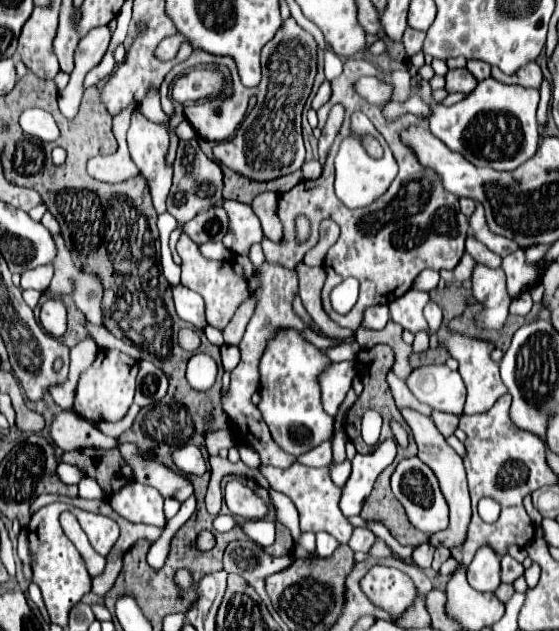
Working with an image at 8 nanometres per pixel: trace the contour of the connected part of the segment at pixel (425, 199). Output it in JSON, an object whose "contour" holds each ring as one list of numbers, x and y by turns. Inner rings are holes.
{"contour":[[347,59,345,69,341,73,339,79,331,81,333,87,333,95,329,99,329,105,333,107,335,103,343,103,345,107,345,123,341,133,337,135,335,143,329,149,327,161,323,169,323,175,317,181,301,181,299,185,295,185,291,191,279,195,279,219,285,227,285,237,283,243,274,243,266,237,263,238,261,246,263,253,267,259,277,259,277,263,283,263,283,267,295,267,295,263,299,263,305,255,305,251,309,251,313,247,313,243,317,243,319,237,319,223,323,219,333,219,339,227,341,227,341,235,337,239,337,243,329,249,323,269,327,273,325,279,325,289,321,293,321,301,323,301,323,311,341,327,347,329,357,329,363,317,363,311,369,305,377,305,377,303,391,303,395,299,399,299,401,295,405,295,415,277,423,271,423,269,453,269,463,253,465,253,465,237,467,237,467,217,459,211,459,201,455,195,443,191,443,185,439,183,439,177,433,171,427,171,425,167,415,167,415,153,409,151,407,147,403,147,399,133,409,127,409,125,417,125,423,123,423,119,405,113,395,121,387,121,383,117,383,107,385,105,373,105,367,103,357,91,355,91,355,83,359,77,367,75,367,71,363,73,363,69,373,67,369,61,361,61,361,59],[353,111,363,111,371,123,379,129,379,133,387,139,397,163,399,163,399,173,395,177,395,181,391,183,391,187,387,189,387,193,377,199,371,207,365,209,347,209,333,191,333,159,335,159,335,151,341,145,341,141,349,135,349,121],[295,217,307,217,311,223,311,233,307,237,307,243,293,243,293,219],[347,277,357,277,361,281,361,297,357,299,355,307,347,313,347,315,339,315,331,309,329,303,329,293,331,289,341,283]]}

